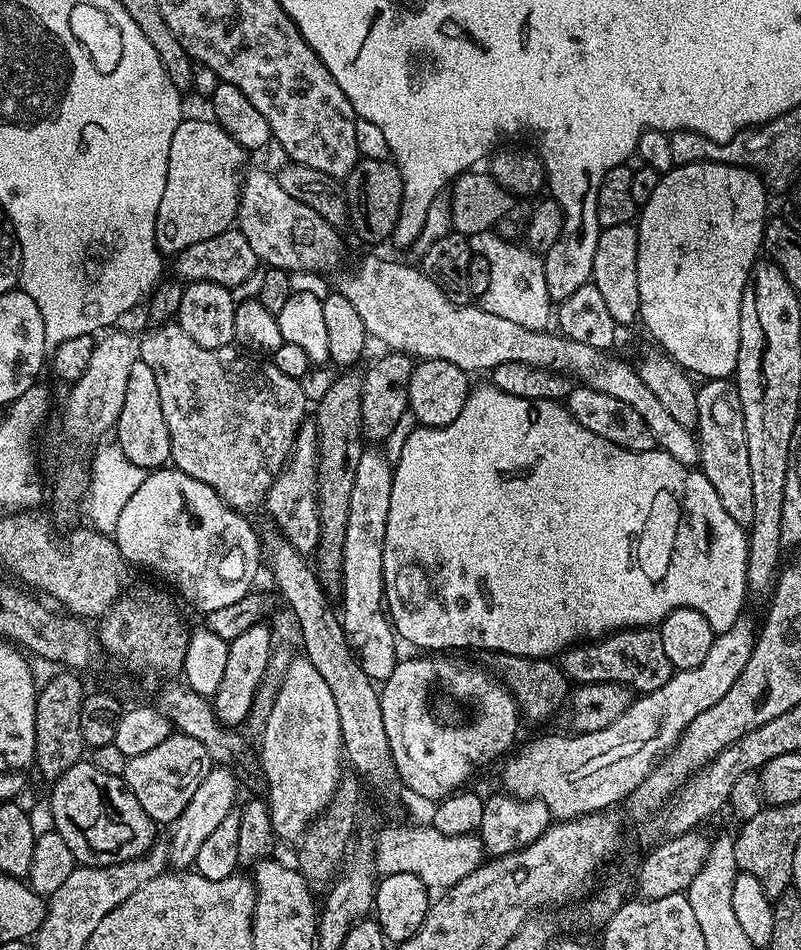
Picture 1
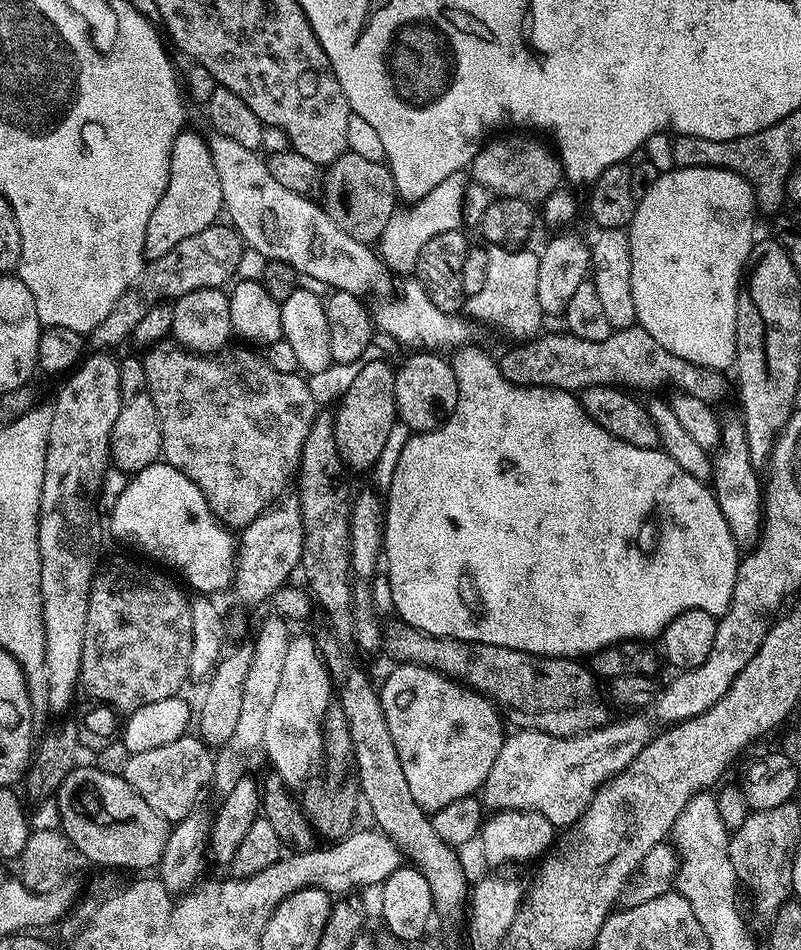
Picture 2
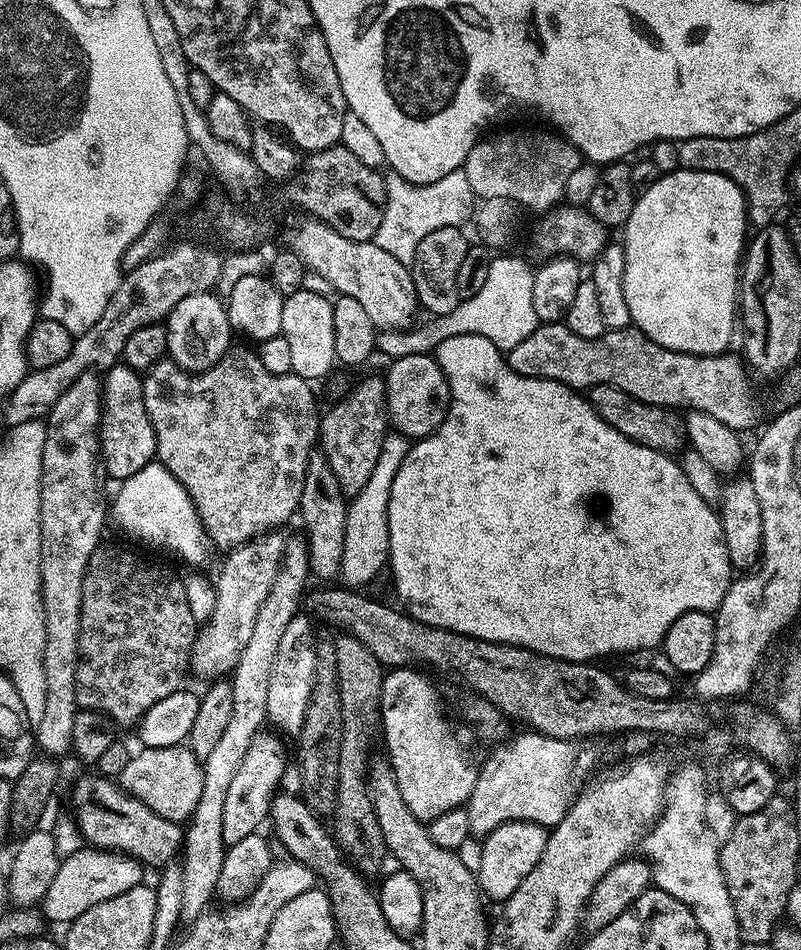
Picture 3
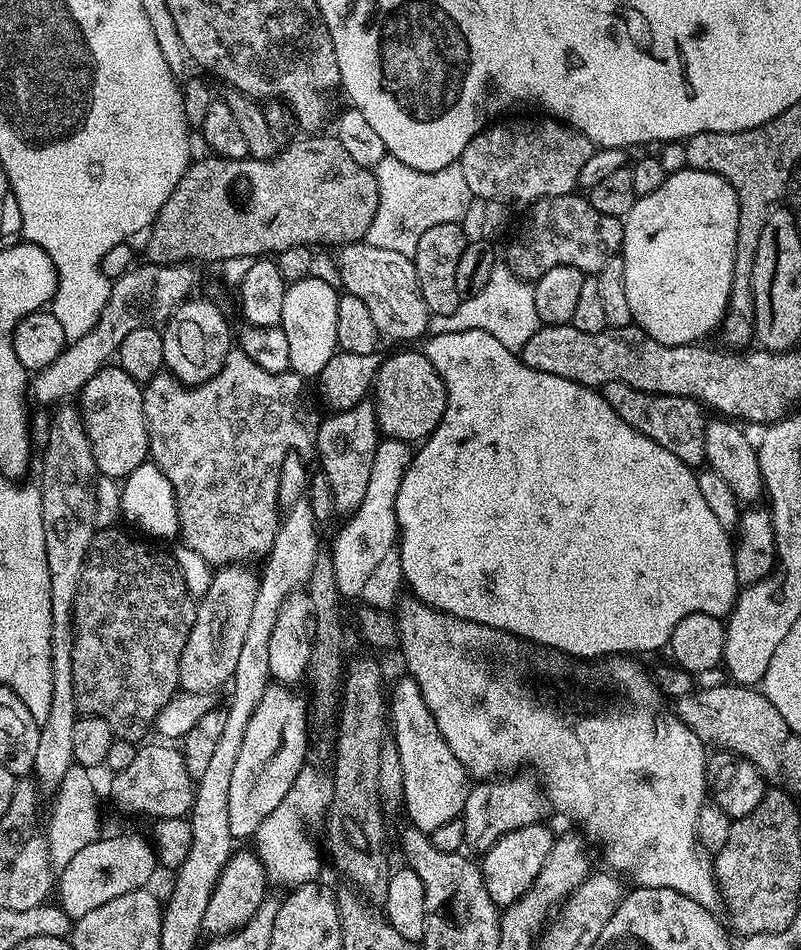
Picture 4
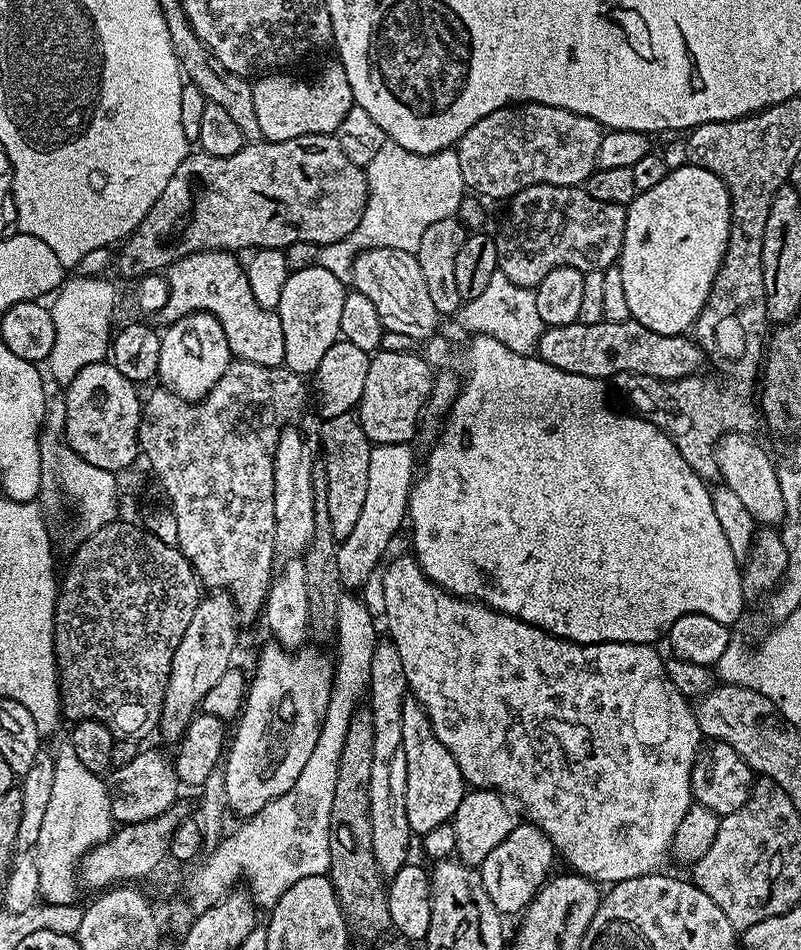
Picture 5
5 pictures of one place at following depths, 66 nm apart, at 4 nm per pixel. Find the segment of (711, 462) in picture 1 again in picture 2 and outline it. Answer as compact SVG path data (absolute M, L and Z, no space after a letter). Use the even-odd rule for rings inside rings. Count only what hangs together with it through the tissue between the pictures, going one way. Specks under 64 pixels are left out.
M739 419L723 425L720 443L715 449L712 459L712 479L710 487L716 496L718 510L722 510L722 518L726 518L726 526L730 526L730 534L737 548L751 550L759 544L762 537L762 480L758 470L750 462L750 450L746 442L744 425Z

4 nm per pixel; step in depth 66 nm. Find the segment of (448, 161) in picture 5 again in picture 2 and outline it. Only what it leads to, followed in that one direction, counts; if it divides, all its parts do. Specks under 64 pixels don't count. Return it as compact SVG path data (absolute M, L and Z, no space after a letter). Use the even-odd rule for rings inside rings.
M455 172L450 178L438 182L438 186L434 186L434 190L430 190L430 194L426 194L426 198L405 207L408 208L405 212L404 209L397 210L390 218L390 222L386 222L386 230L382 230L378 241L378 255L391 271L393 268L396 272L408 272L404 274L415 273L418 254L422 254L422 246L426 246L426 242L430 242L430 238L434 238L437 234L457 231L464 224L463 198L466 189L464 178L466 180L464 172Z

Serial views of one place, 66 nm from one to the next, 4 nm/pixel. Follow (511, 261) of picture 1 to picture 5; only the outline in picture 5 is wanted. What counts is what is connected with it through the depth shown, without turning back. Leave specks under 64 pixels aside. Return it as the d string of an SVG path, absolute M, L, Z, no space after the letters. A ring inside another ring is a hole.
M499 270L490 278L490 286L478 294L478 298L467 301L458 313L458 321L468 334L498 338L502 346L523 356L535 353L540 346L540 336L545 325L538 315L538 302L533 289L523 288L510 282Z

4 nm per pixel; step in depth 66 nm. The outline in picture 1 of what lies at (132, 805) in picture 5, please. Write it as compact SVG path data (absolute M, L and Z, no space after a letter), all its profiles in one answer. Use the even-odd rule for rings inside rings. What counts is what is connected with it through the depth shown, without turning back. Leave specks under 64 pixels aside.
M169 734L152 750L129 756L123 777L134 798L138 798L142 810L150 814L152 821L160 826L168 826L178 819L189 805L198 786L212 767L213 762L206 754L206 746L202 746L198 738Z

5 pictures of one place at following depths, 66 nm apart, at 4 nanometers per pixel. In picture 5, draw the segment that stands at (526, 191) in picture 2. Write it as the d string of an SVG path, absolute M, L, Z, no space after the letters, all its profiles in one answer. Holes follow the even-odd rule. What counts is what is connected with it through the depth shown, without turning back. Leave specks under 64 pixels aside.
M521 102L494 110L492 114L486 114L486 118L474 122L474 126L470 126L466 134L462 134L454 151L458 154L458 162L462 166L465 189L471 190L477 197L489 196L492 200L504 202L519 194L522 189L538 183L566 187L583 185L590 173L597 169L598 146L602 146L603 137L602 125L588 116L574 114L558 106Z

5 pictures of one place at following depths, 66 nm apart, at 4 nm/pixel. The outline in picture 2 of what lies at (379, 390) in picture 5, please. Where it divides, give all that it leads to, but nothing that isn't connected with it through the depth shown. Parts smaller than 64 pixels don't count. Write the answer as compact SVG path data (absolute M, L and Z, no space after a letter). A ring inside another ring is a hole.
M416 350L404 365L396 368L394 398L399 423L413 433L432 432L439 428L449 416L454 406L458 406L458 380L451 363L443 355L431 350Z

